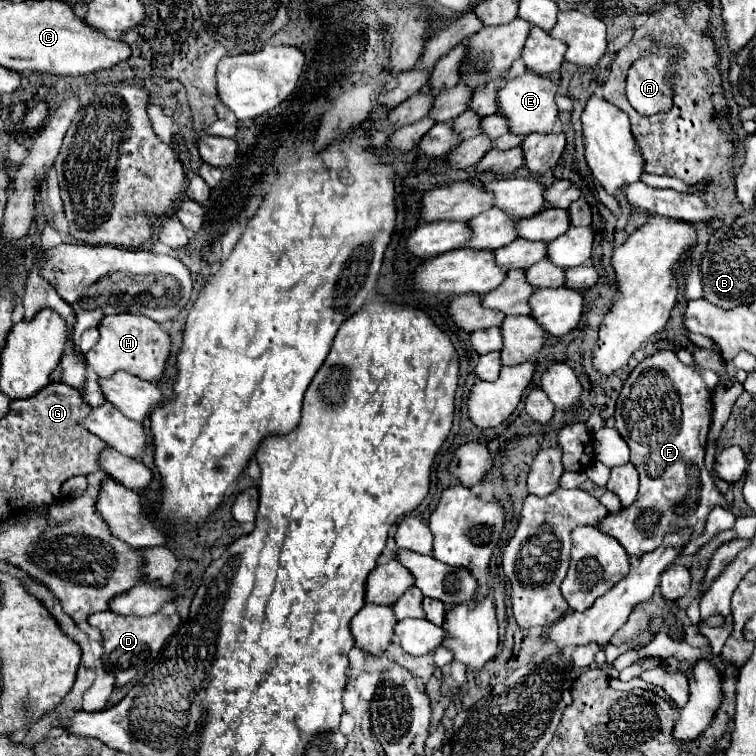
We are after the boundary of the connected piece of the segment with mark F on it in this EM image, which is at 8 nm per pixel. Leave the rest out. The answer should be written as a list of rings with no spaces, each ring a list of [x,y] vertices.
[[[659,350],[647,356],[623,382],[615,408],[615,428],[631,448],[631,462],[637,466],[641,486],[633,504],[619,512],[609,512],[597,528],[613,536],[629,556],[657,550],[665,534],[681,526],[693,528],[695,540],[703,534],[707,514],[715,506],[729,508],[703,464],[711,408],[711,392],[699,370],[685,366],[673,350]]]

